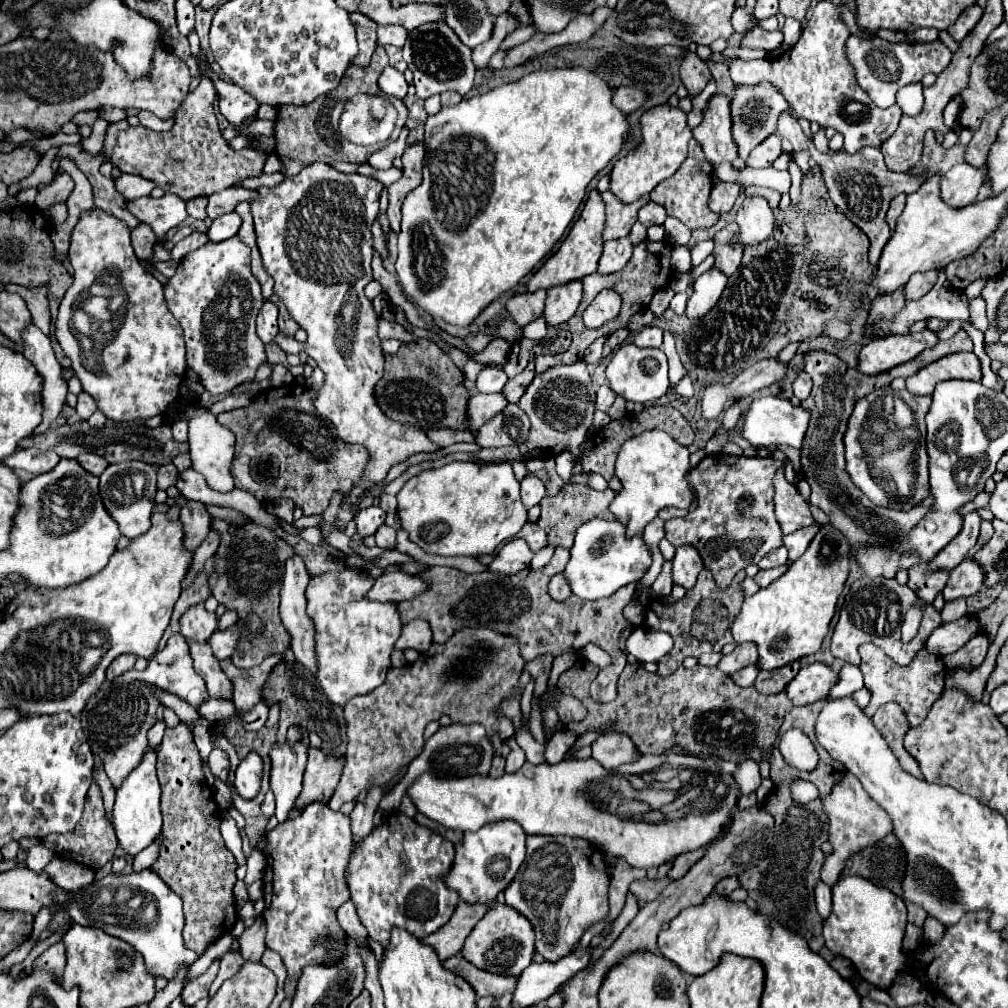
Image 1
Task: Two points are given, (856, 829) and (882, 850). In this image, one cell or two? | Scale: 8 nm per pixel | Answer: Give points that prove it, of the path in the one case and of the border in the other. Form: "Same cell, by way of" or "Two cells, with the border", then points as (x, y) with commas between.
Two cells, with the border (838, 878), (849, 857), (856, 855), (861, 849), (884, 839), (892, 832)

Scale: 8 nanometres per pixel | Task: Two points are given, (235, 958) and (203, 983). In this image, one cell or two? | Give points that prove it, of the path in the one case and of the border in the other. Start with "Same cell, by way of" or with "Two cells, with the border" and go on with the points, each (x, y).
Two cells, with the border (208, 996), (209, 989), (211, 985), (214, 983), (215, 977), (217, 976), (219, 970), (219, 959)

